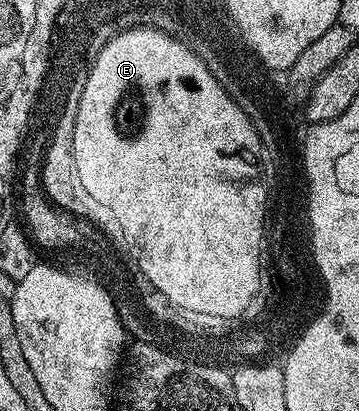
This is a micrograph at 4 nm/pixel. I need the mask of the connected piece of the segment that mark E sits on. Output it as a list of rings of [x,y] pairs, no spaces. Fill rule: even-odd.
[[[152,27],[124,28],[103,43],[94,57],[95,62],[90,62],[84,79],[84,90],[81,91],[73,125],[71,161],[77,169],[77,178],[101,207],[113,211],[113,219],[120,223],[121,240],[135,256],[137,269],[147,269],[146,277],[151,277],[150,281],[159,285],[159,290],[167,293],[167,298],[175,298],[175,301],[179,301],[178,306],[187,305],[187,309],[203,313],[239,313],[239,309],[243,309],[243,301],[247,301],[255,289],[255,265],[259,265],[259,228],[269,221],[269,209],[263,205],[259,165],[255,165],[255,149],[259,149],[259,145],[255,145],[251,125],[247,125],[247,121],[243,121],[243,113],[235,109],[235,99],[227,93],[219,93],[223,84],[213,77],[202,59],[190,46],[167,32]]]

